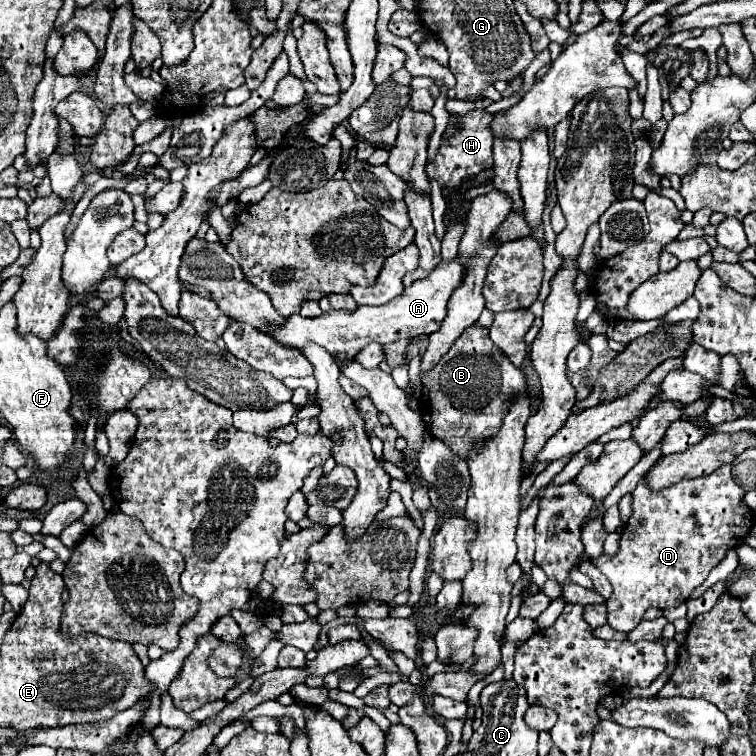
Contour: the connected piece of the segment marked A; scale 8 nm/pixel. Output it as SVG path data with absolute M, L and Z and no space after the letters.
M453 258L451 262L441 262L435 270L431 270L425 278L415 280L401 296L397 296L393 302L383 306L359 306L353 314L337 312L323 314L319 318L301 318L299 314L287 318L287 324L281 328L271 328L275 338L293 346L303 346L305 342L317 342L331 354L345 352L349 358L355 358L355 354L365 348L371 342L389 344L395 340L411 340L419 334L433 334L441 328L441 322L447 316L447 302L451 294L463 284L465 280L465 266L459 258Z

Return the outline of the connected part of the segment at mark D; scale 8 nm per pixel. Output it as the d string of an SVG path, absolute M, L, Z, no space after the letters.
M725 464L709 476L697 480L681 480L659 492L651 490L641 478L633 492L633 514L621 534L619 548L615 554L601 554L591 560L611 582L613 594L607 604L607 624L619 632L631 632L643 618L647 608L671 608L689 600L691 592L701 586L711 568L715 568L727 554L727 550L743 544L745 536L751 532L755 514L743 502L745 490L737 486L731 478L731 466Z

